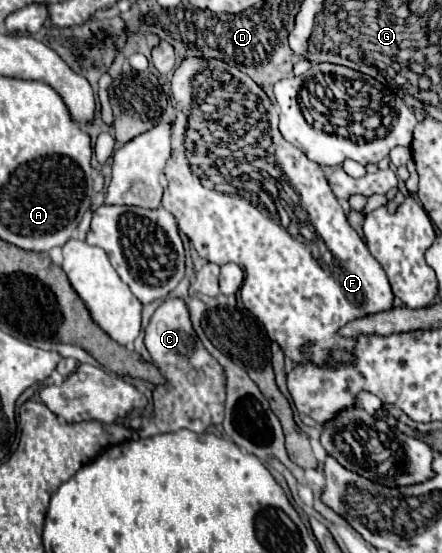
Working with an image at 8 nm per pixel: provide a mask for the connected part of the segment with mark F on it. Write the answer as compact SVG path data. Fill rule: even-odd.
M184 59L174 71L172 93L178 103L178 119L172 127L172 157L166 165L168 185L164 189L164 207L176 217L180 231L188 235L198 255L206 261L216 265L234 261L244 269L240 299L264 323L268 337L282 347L290 361L324 367L330 365L334 349L354 355L356 339L342 339L338 329L362 315L392 309L394 293L382 265L370 255L362 237L348 225L344 209L332 189L328 189L320 165L280 135L278 111L268 95L246 73L222 63L222 59ZM226 117L264 117L268 125L264 133L266 143L256 141L256 149L246 141L240 143L236 133L230 135L230 123L224 123ZM266 207L276 211L276 217L264 215L262 209Z

